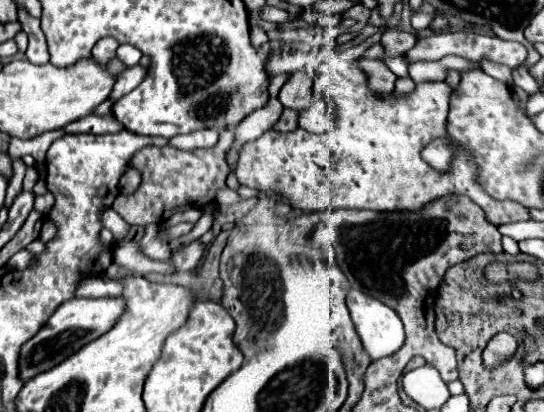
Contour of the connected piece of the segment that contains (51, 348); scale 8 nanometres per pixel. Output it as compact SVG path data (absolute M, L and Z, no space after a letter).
M74 297L66 303L62 303L56 313L50 317L50 321L38 331L36 337L32 337L28 343L24 343L20 353L20 379L28 381L34 375L52 369L56 363L62 363L72 353L76 353L86 343L98 339L102 333L108 333L112 325L124 315L126 301L122 297L104 297L104 299L82 299Z

